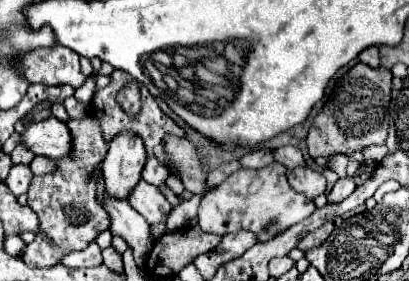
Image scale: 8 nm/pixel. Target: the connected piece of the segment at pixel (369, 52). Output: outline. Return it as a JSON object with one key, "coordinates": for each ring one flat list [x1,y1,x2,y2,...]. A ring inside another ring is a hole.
{"coordinates":[[370,46,370,48,362,50,358,58,360,58,360,62,364,62,364,64,368,64,368,66,372,66,372,68,378,68,378,66,380,66,380,56,378,56,378,46]]}

